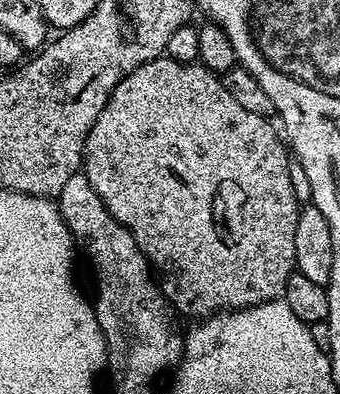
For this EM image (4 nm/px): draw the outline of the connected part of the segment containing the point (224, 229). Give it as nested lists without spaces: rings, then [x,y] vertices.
[[[167,58],[151,60],[138,70],[134,70],[110,94],[106,106],[102,106],[102,114],[94,122],[90,134],[84,143],[84,158],[82,161],[83,175],[87,176],[90,186],[102,198],[106,210],[127,228],[136,245],[154,269],[162,291],[169,301],[172,300],[184,312],[189,312],[196,318],[207,318],[221,310],[239,310],[263,304],[266,300],[283,297],[286,282],[296,271],[294,258],[294,226],[298,226],[298,214],[301,204],[296,201],[294,186],[290,186],[289,149],[282,139],[281,133],[272,129],[271,119],[250,114],[226,90],[223,79],[209,71],[203,64],[183,64]]]

